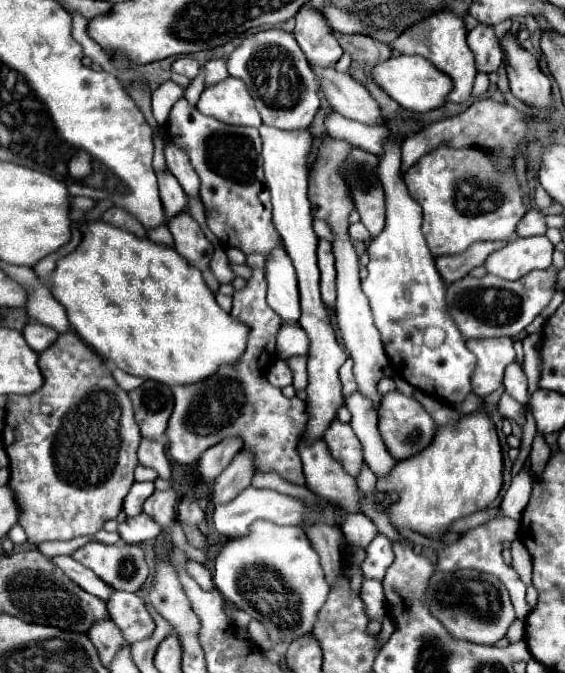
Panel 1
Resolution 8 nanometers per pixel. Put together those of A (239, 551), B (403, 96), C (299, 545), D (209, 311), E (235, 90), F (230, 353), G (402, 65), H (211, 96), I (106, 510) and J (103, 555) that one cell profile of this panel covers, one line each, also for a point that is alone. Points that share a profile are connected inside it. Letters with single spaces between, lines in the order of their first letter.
A C
B G
D F
E H
I
J

